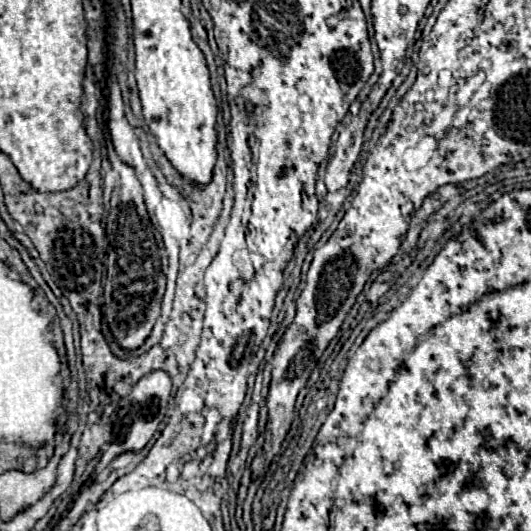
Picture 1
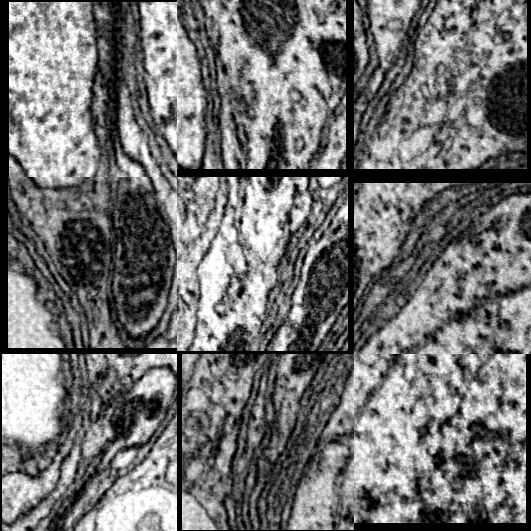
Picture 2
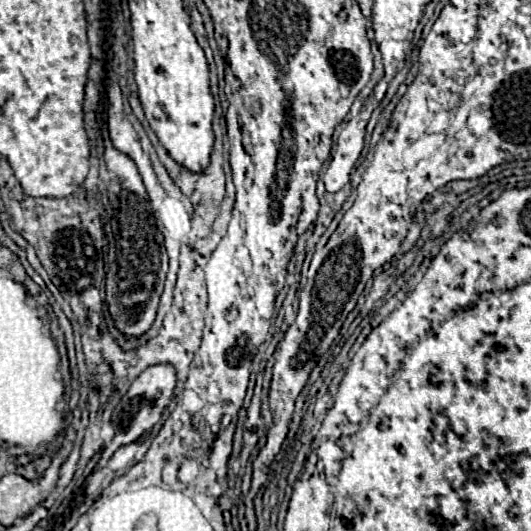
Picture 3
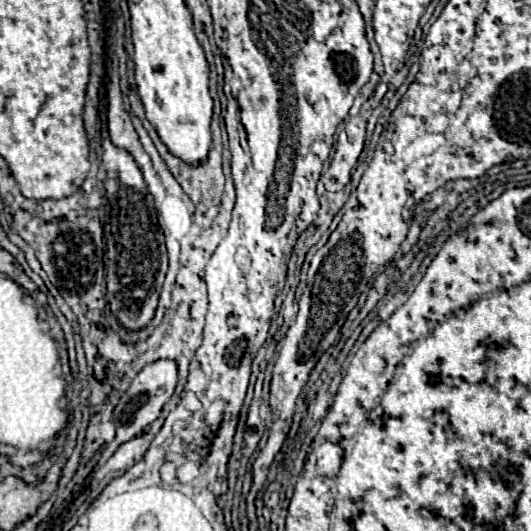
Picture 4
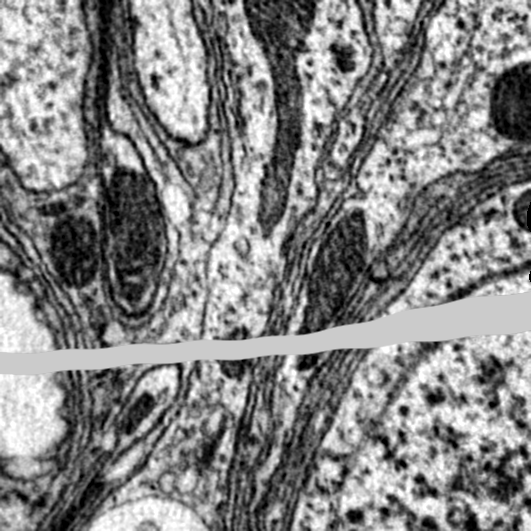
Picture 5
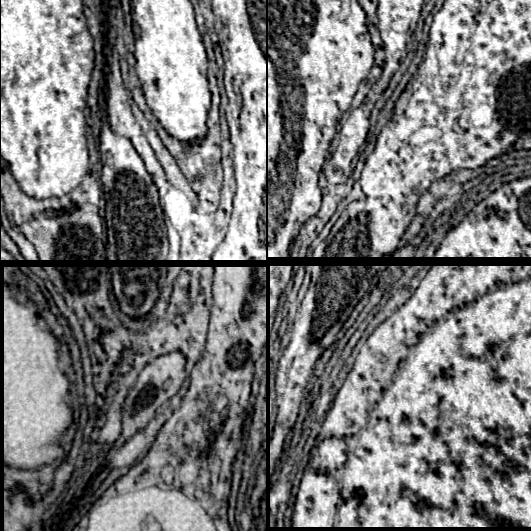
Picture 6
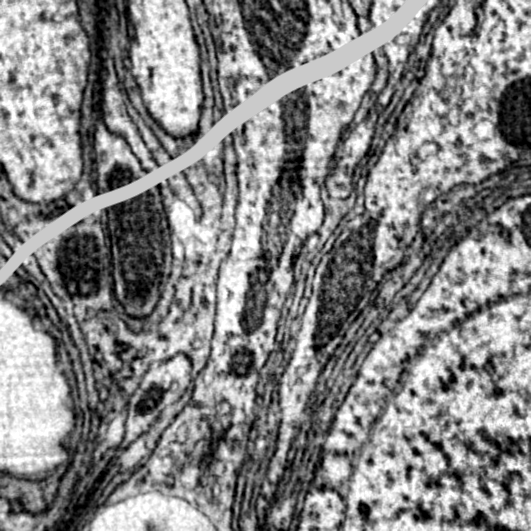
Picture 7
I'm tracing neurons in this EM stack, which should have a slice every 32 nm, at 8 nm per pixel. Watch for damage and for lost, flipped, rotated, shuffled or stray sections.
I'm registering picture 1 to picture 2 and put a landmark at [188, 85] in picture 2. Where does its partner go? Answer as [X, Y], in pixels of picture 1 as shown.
[197, 93]

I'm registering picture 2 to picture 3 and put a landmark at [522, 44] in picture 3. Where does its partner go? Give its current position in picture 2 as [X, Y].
[518, 36]

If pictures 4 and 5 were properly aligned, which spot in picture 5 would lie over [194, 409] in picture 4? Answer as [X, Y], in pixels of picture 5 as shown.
[195, 418]

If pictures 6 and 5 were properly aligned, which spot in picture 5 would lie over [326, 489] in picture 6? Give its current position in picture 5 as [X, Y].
[323, 509]

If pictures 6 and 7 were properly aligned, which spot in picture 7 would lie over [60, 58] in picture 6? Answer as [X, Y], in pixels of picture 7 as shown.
[55, 59]

